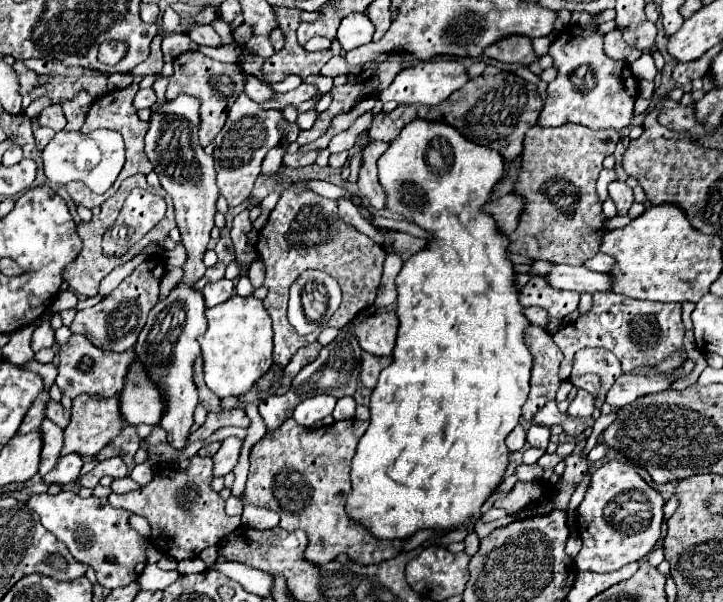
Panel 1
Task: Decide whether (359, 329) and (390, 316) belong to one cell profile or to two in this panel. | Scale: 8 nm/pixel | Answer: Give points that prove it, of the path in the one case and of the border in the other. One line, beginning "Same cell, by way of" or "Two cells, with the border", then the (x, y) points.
Same cell, by way of (377, 322)

